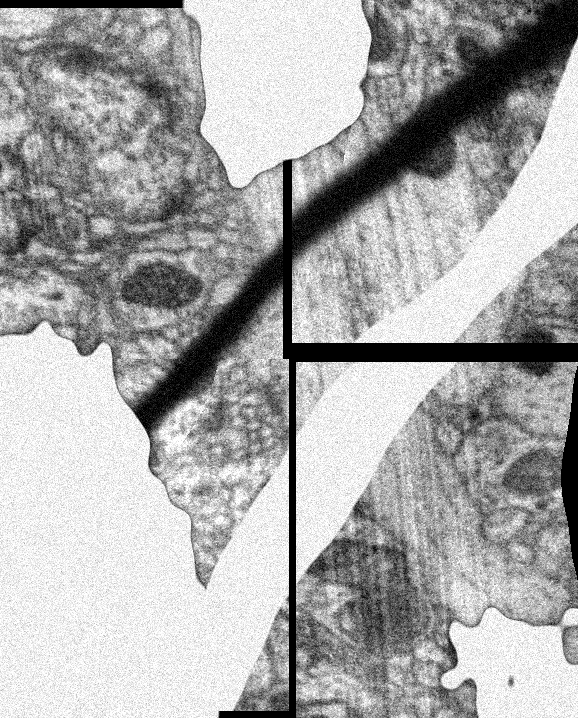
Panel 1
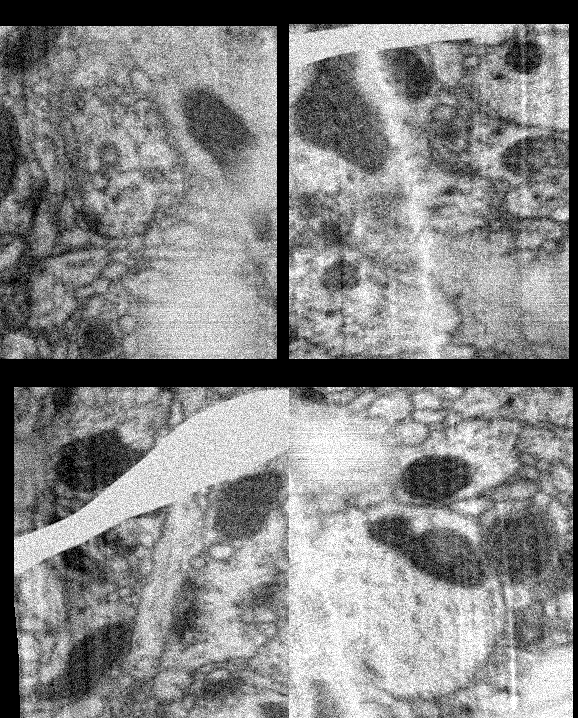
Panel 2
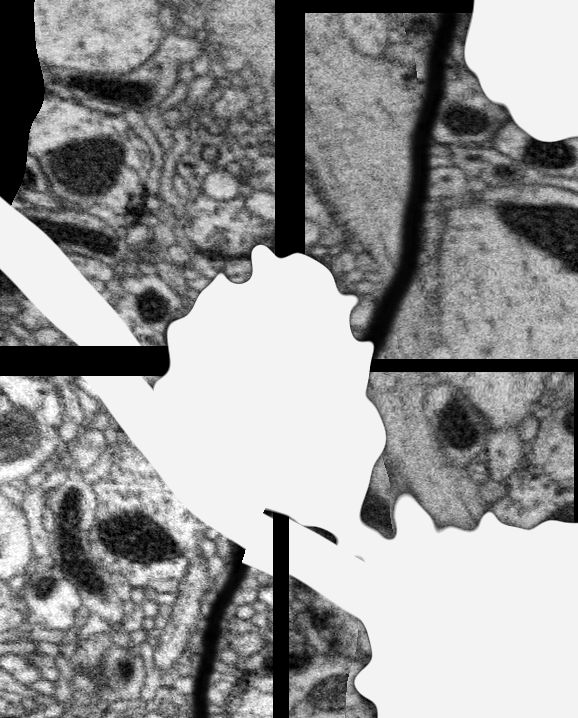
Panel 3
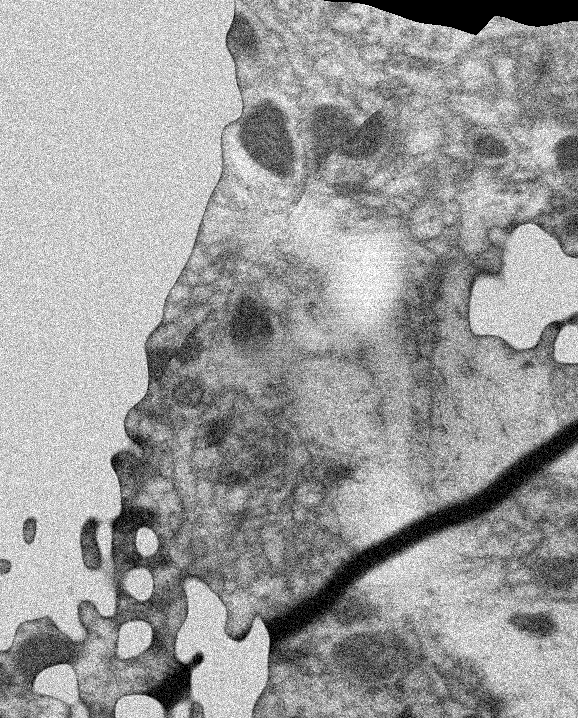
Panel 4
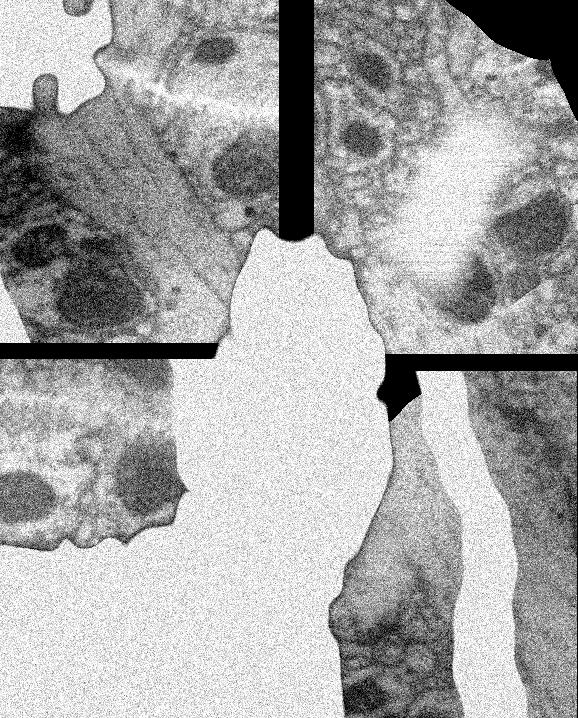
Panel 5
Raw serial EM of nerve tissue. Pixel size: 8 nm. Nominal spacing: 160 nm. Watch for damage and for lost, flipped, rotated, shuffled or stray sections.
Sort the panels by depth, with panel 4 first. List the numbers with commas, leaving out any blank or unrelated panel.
4, 1, 5, 3, 2

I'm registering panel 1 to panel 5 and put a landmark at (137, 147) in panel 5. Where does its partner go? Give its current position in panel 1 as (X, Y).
(433, 453)

